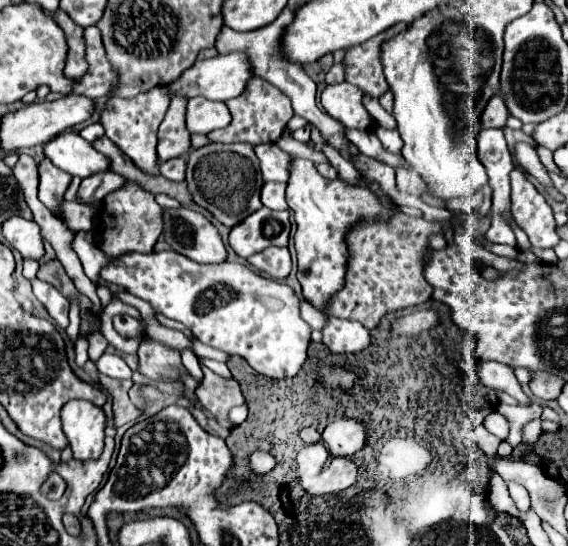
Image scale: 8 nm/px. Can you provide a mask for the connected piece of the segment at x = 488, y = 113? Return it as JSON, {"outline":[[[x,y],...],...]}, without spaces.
{"outline":[[[499,95],[489,99],[489,105],[481,113],[481,127],[503,127],[509,117],[509,111]]]}

